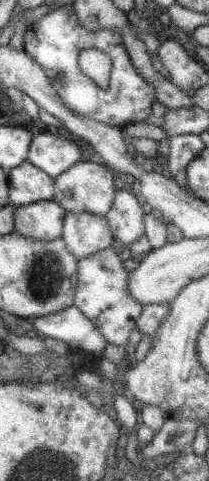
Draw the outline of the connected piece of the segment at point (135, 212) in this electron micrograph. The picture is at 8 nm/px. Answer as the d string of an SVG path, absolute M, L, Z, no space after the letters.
M123 189L115 191L110 210L105 214L114 236L114 246L120 250L144 234L142 205L134 193Z

